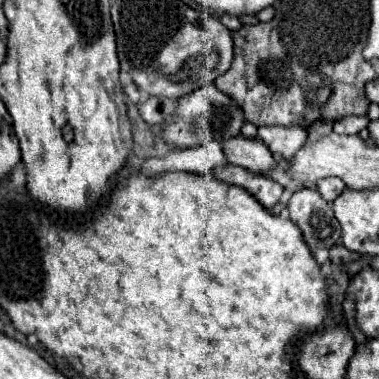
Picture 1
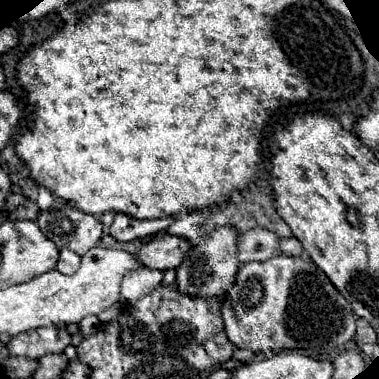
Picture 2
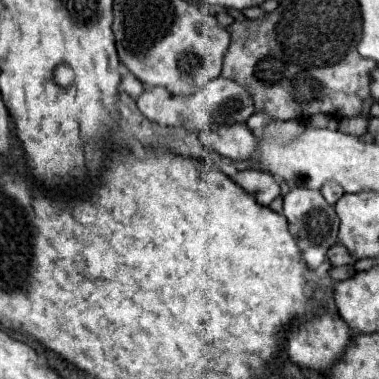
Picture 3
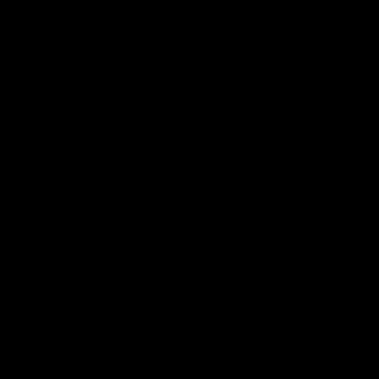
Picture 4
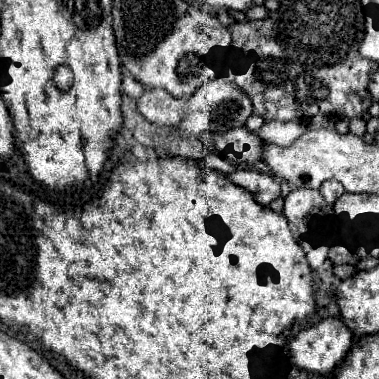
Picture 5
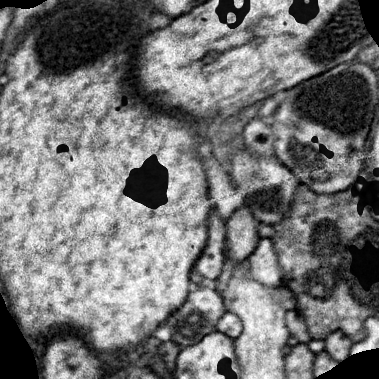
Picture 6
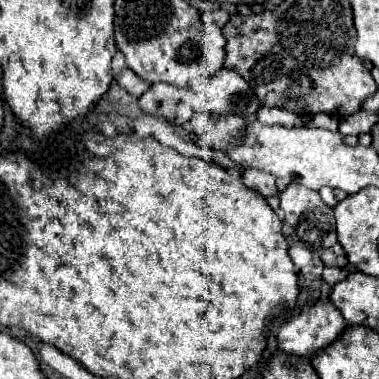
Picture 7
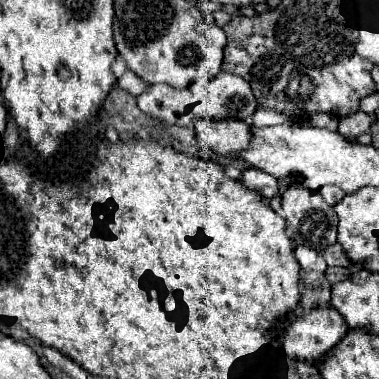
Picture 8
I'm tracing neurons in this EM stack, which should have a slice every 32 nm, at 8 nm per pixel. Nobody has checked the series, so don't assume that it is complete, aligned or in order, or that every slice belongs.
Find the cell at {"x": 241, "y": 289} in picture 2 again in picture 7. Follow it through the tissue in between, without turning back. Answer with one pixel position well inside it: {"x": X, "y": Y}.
{"x": 164, "y": 41}

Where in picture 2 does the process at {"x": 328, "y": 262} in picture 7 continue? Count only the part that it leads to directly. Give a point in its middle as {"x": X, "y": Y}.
{"x": 28, "y": 210}

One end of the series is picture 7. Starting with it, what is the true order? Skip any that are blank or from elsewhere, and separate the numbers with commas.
7, 8, 3, 5, 2, 6, 1

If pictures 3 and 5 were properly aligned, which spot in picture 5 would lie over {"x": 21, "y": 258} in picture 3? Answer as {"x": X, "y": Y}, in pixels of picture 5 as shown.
{"x": 21, "y": 258}

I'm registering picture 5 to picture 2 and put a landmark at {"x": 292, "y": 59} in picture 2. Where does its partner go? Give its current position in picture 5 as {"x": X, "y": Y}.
{"x": 35, "y": 250}

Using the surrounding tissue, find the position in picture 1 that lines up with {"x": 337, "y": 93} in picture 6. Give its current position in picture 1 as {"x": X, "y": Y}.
{"x": 137, "y": 21}

